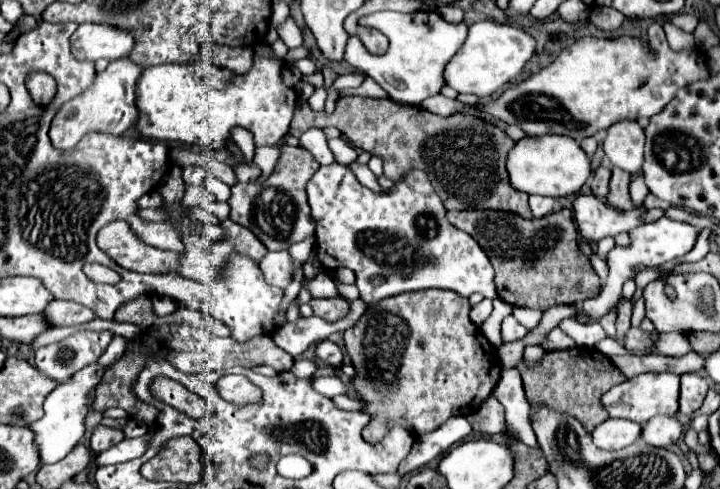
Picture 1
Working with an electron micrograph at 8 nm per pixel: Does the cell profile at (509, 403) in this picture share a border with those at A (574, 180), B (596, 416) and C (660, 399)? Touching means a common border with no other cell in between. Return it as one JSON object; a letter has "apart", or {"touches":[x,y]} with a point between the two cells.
{"A":"apart","B":{"touches":[524,387]},"C":"apart"}

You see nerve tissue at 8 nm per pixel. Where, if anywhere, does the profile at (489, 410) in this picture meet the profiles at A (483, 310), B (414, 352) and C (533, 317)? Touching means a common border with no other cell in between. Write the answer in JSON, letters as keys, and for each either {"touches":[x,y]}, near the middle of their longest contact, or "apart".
{"A":"apart","B":{"touches":[479,406]},"C":"apart"}

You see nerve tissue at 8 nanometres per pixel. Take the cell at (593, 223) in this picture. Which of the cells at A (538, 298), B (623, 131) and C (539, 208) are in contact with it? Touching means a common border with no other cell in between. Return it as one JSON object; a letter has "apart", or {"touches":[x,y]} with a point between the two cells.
{"A":{"touches":[575,222]},"B":"apart","C":"apart"}

